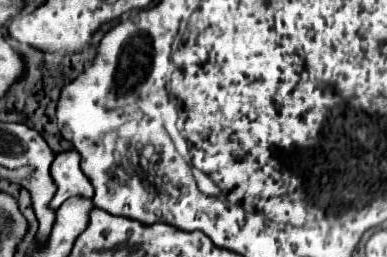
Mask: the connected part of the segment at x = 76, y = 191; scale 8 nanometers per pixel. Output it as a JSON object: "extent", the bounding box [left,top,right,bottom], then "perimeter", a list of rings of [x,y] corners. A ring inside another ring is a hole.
{"extent":[48,150,94,210],"perimeter":[[[76,150],[62,152],[54,158],[52,162],[52,178],[56,184],[56,194],[48,202],[52,210],[58,210],[60,204],[72,196],[82,196],[82,198],[92,198],[94,188],[88,176],[80,168],[80,154]]]}

